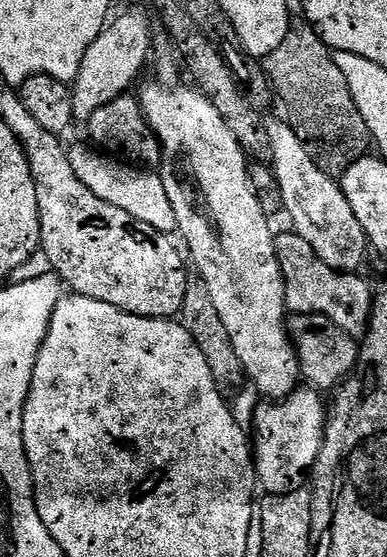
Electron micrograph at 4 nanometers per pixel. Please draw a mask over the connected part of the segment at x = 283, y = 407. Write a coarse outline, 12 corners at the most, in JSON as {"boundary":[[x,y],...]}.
{"boundary":[[298,389],[253,416],[255,479],[302,486],[325,439],[327,403]]}

